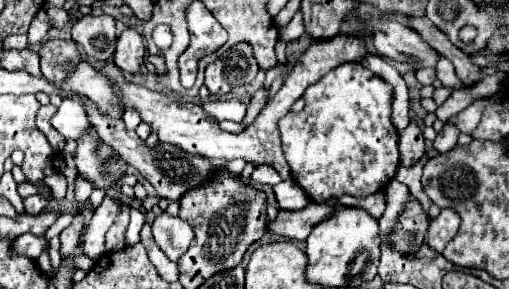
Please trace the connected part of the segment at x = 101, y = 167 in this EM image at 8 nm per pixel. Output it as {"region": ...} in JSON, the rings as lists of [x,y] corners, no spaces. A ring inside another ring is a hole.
{"region":[[[92,129],[88,135],[80,137],[78,139],[78,151],[76,151],[76,167],[78,167],[78,173],[92,181],[96,187],[100,189],[106,189],[108,195],[116,197],[118,195],[114,191],[108,191],[108,187],[118,181],[124,173],[126,173],[126,163],[124,159],[112,159],[112,161],[98,161],[94,157],[94,147],[96,147],[96,141],[98,141],[98,133]]]}

